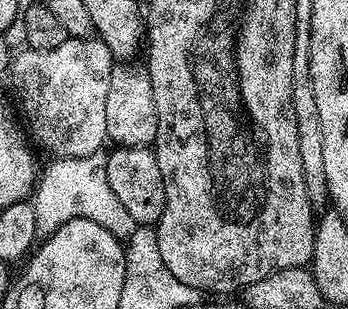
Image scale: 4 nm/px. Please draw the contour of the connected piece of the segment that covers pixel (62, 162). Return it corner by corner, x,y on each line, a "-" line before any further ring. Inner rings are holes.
96,153
77,157
76,159
56,158
47,168
42,168
33,188
33,206
37,225
36,236
52,235
61,225
74,219
97,221
101,229
109,229
113,237
126,241
134,233
137,224
121,201
117,201
117,193
109,189
107,176
107,155

